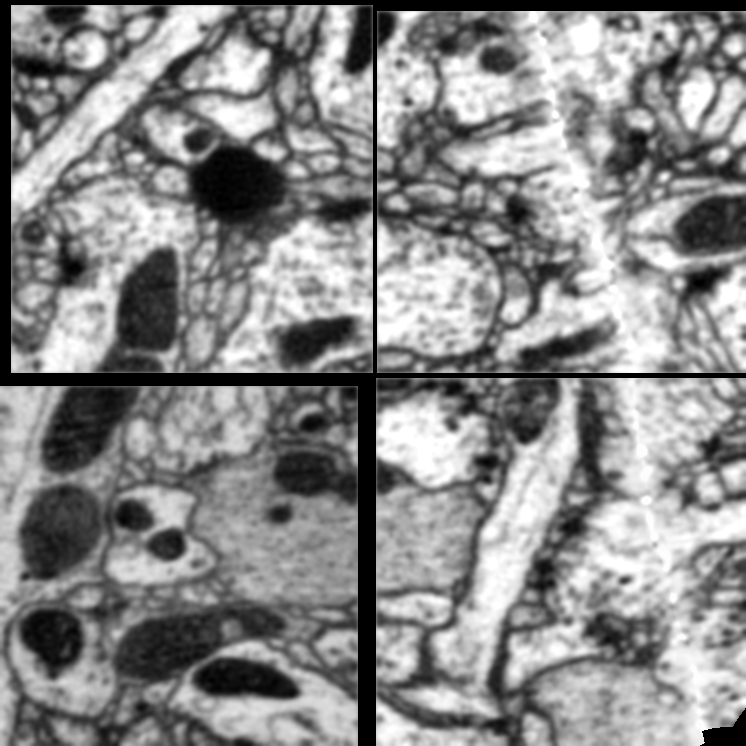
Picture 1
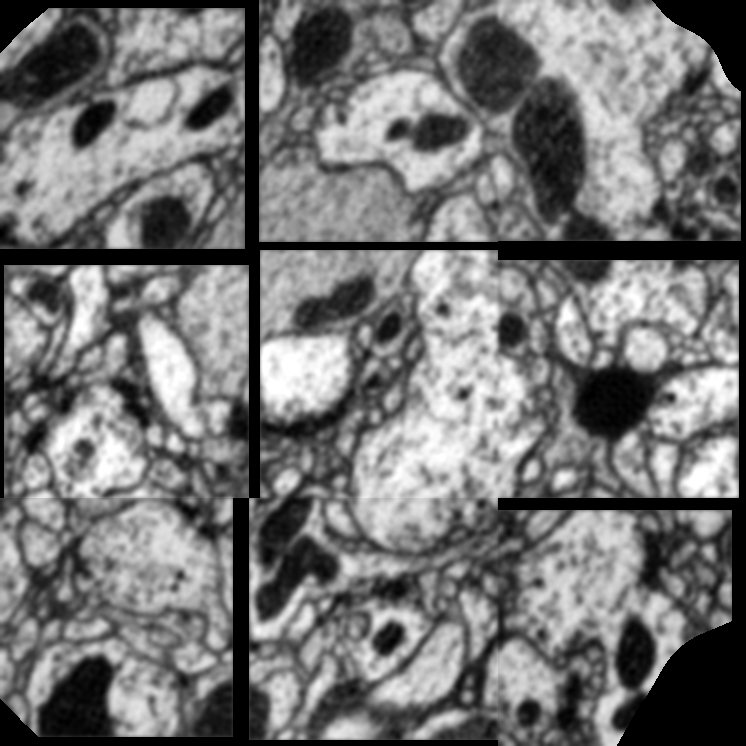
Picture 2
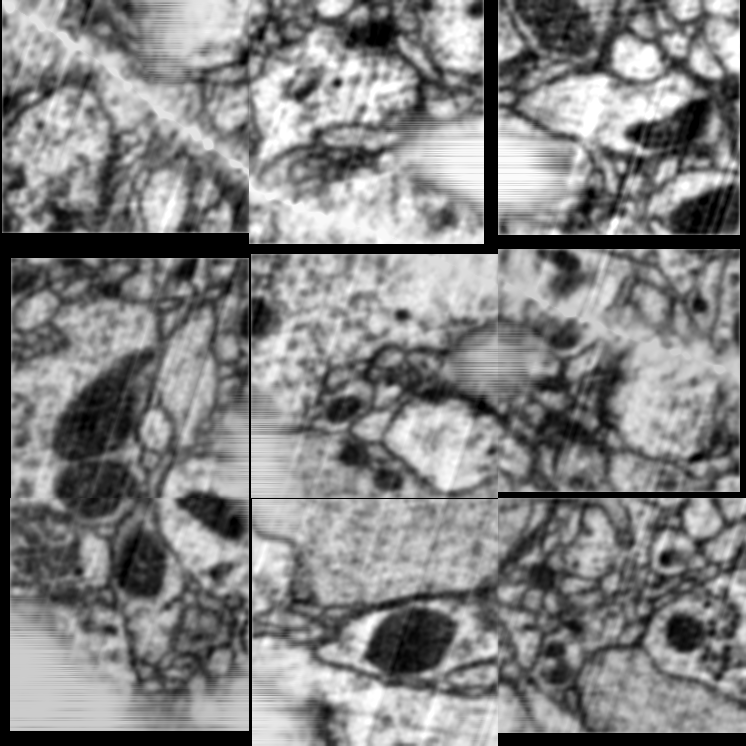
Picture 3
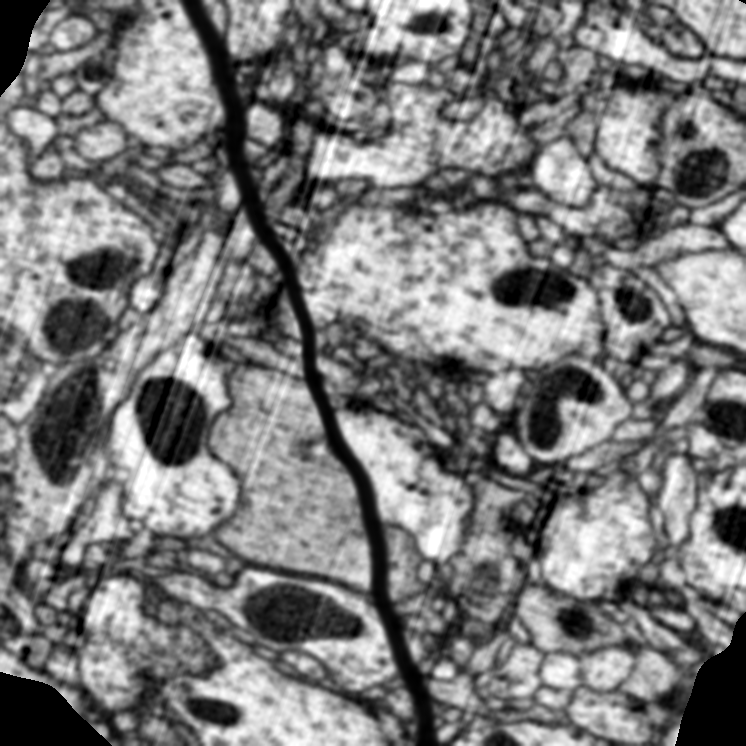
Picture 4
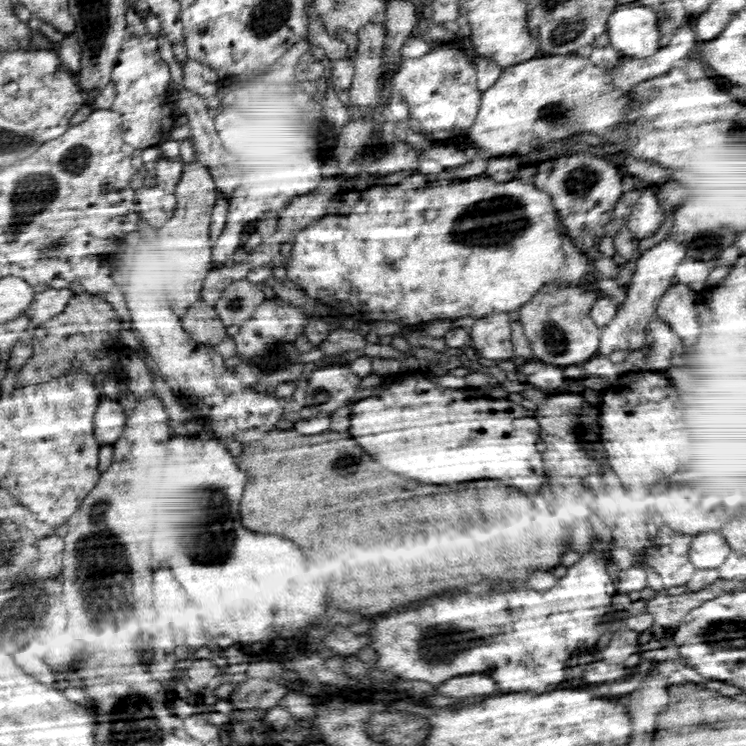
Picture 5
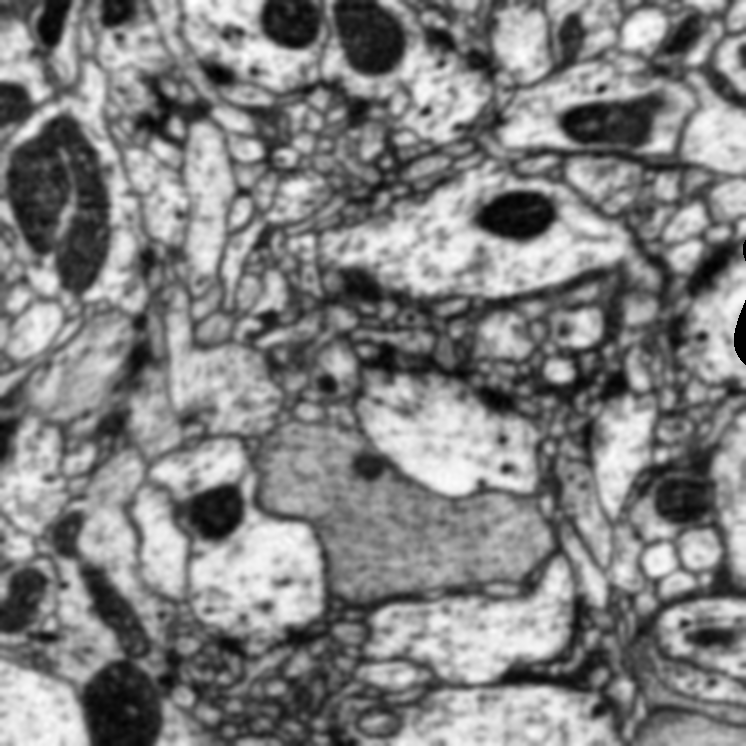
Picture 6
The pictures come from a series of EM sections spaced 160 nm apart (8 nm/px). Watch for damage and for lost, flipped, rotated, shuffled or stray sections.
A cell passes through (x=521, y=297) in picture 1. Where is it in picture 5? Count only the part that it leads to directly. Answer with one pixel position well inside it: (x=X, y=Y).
(x=490, y=334)

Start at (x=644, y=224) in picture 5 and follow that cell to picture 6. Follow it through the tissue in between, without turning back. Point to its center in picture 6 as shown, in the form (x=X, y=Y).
(x=667, y=184)

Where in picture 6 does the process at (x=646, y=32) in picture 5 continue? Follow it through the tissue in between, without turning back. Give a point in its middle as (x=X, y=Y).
(x=644, y=28)

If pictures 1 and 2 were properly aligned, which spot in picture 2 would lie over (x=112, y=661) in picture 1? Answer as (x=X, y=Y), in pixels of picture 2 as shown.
(x=350, y=2)

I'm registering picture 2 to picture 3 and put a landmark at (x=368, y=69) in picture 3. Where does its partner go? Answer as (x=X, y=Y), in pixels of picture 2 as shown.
(x=562, y=598)

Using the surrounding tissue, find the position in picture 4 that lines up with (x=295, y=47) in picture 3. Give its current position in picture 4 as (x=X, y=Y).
(x=462, y=71)

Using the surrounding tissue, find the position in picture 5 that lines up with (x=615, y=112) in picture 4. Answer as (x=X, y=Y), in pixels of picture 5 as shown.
(x=474, y=19)

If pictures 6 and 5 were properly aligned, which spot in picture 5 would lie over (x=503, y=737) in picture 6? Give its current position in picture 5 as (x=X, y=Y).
(x=549, y=745)

